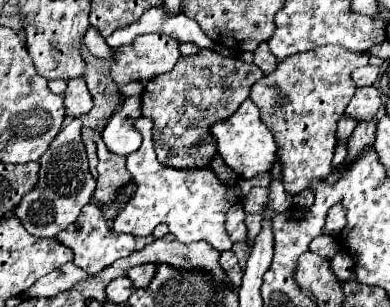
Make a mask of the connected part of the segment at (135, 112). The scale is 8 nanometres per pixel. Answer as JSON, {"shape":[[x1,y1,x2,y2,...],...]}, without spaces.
{"shape":[[131,96,123,100,119,110,111,116,109,124,103,130,103,142,113,154,127,156,141,146,141,134,133,122,141,118,141,96]]}

